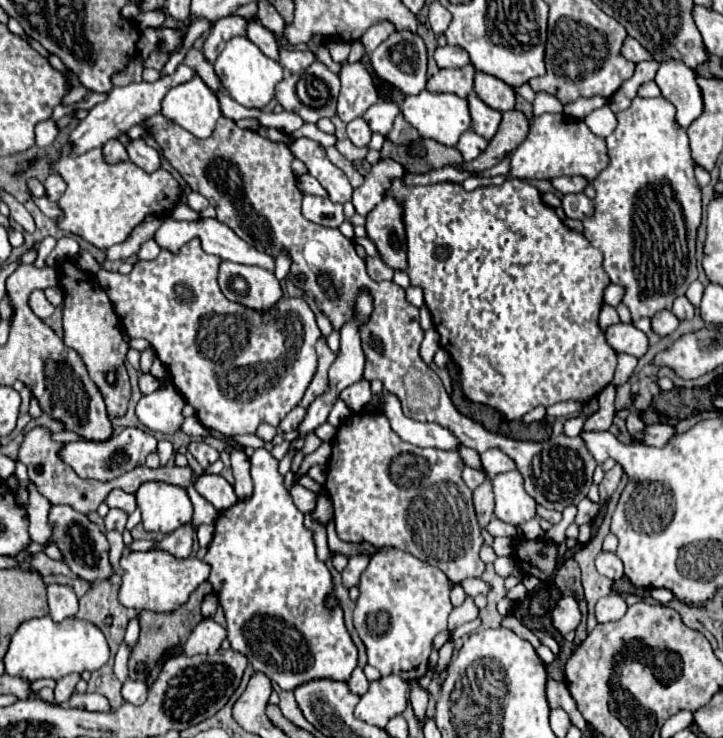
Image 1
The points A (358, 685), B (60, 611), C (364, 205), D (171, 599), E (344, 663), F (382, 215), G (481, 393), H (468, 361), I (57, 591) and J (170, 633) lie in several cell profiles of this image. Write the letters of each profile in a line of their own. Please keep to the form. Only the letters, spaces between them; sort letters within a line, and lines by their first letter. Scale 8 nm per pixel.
A
B I
C
D
E
F
G H
J

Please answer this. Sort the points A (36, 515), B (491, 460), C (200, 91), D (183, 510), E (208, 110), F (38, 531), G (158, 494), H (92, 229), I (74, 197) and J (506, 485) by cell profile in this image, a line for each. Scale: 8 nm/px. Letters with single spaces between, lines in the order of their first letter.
A F
B
C E
D G
H I
J

